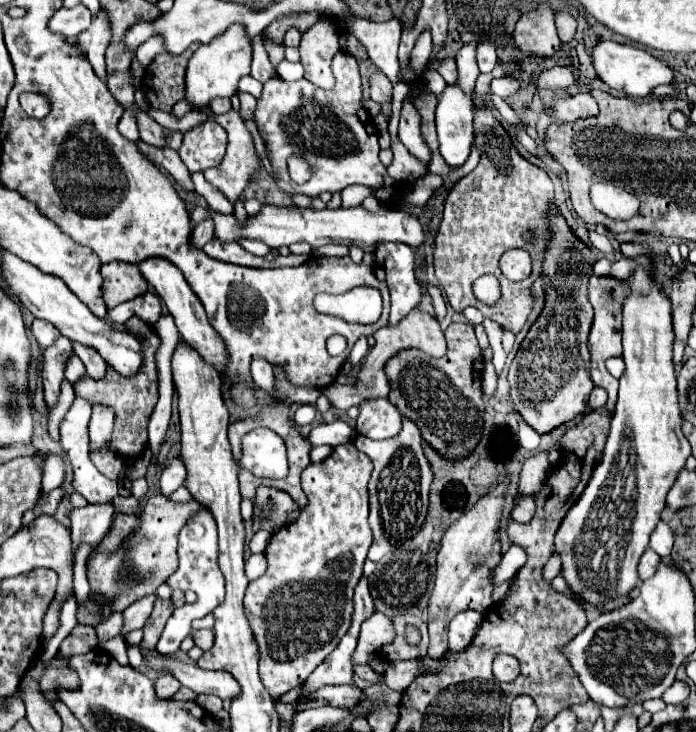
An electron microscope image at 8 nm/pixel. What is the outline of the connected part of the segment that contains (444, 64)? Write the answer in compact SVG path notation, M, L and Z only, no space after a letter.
M442 58L440 60L440 64L438 64L438 74L446 80L446 82L450 82L450 80L456 80L456 62L454 62L454 58Z

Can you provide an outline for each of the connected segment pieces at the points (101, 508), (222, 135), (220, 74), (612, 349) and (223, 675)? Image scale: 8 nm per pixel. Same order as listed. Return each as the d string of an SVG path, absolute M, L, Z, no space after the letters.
M112 500L106 504L88 504L86 508L76 508L72 512L70 519L73 557L80 542L96 544L104 538L104 534L112 526L112 516L114 516Z
M206 118L198 126L184 132L182 146L178 150L180 160L190 172L204 172L218 166L226 152L226 132L214 118Z
M230 24L220 36L216 36L210 44L200 46L188 62L186 70L186 98L194 102L194 108L200 110L208 106L212 98L228 98L236 92L238 80L250 74L252 62L252 42L244 24Z
M590 276L590 280L588 280L588 300L594 306L594 322L592 322L590 338L588 338L588 348L592 352L590 376L592 376L594 386L600 386L608 392L604 410L610 414L614 412L614 404L616 404L616 396L618 396L618 380L614 376L610 376L610 372L606 370L604 364L612 356L622 356L620 324L622 324L622 302L624 302L626 294L628 294L628 284L624 284L622 280L608 278L608 276Z
M156 650L144 652L144 660L152 664L154 670L158 672L170 672L176 676L182 686L192 688L196 694L214 694L222 700L234 700L242 694L240 684L228 674L228 672L216 672L216 670L202 670L190 660L180 660L180 658L170 658L170 656L160 656Z

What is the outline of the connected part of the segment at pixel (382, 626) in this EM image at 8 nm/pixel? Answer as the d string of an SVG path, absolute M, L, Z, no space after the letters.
M376 612L372 620L366 620L362 624L358 648L354 652L354 664L368 664L380 654L382 646L392 644L394 638L396 638L396 632L392 626L392 618L384 616L382 612Z

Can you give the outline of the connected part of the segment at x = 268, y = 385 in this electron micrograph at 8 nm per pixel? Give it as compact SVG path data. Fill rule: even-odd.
M256 356L252 360L252 366L250 366L250 372L252 372L252 378L256 382L256 386L260 386L264 392L272 392L272 364L268 364L264 358Z

